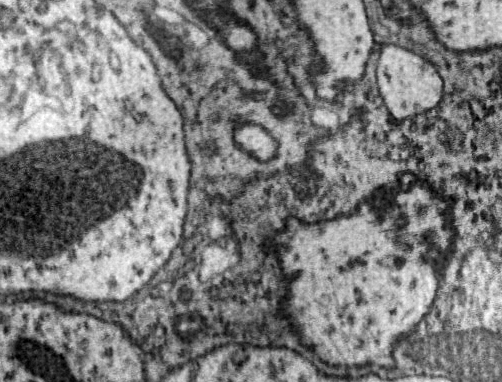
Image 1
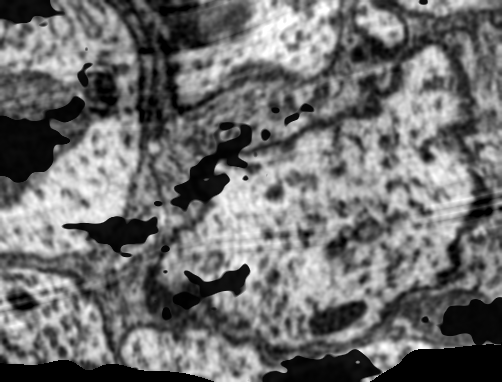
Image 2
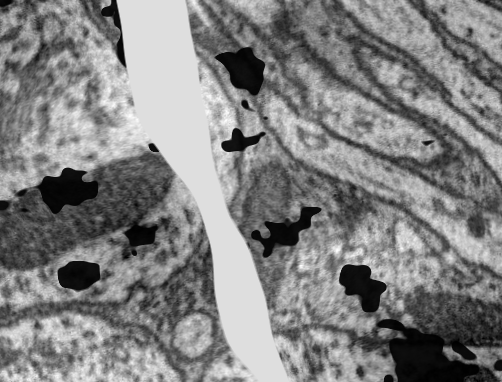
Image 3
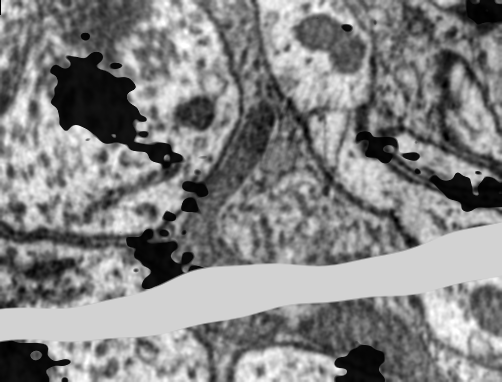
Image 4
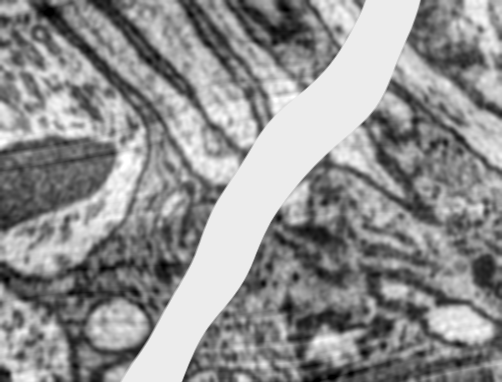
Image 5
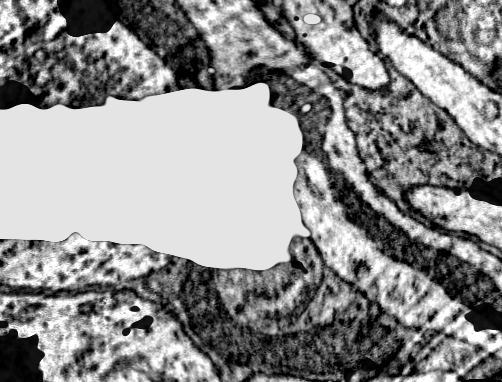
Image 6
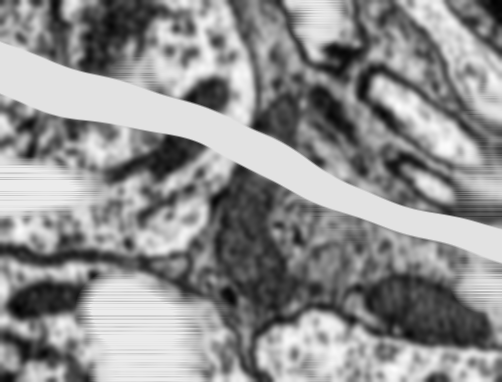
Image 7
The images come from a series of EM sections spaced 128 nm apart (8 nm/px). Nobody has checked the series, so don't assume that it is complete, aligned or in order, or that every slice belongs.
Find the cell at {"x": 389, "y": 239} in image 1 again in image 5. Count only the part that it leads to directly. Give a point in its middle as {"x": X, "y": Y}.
{"x": 325, "y": 349}

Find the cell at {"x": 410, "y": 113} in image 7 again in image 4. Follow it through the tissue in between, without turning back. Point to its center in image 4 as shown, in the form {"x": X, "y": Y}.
{"x": 434, "y": 164}

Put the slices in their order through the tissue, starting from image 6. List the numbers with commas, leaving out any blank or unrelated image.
6, 4, 7, 3, 5, 1, 2

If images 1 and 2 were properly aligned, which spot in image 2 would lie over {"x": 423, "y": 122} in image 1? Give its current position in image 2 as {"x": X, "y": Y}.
{"x": 391, "y": 78}

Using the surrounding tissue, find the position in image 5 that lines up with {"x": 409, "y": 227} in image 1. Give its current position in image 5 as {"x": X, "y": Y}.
{"x": 394, "y": 255}

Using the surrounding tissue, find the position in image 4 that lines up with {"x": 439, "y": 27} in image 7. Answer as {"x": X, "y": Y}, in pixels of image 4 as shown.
{"x": 430, "y": 47}

